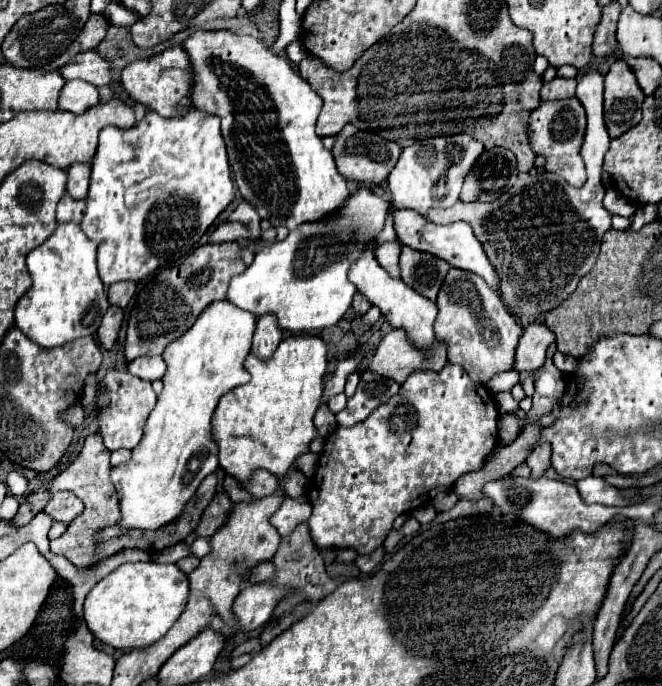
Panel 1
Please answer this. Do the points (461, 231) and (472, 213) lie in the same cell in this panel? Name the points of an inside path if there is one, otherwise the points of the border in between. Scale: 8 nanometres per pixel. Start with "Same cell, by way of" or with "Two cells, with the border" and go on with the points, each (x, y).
Two cells, with the border (424, 216), (428, 221), (438, 225), (445, 225), (454, 221), (466, 221), (472, 227), (474, 235), (482, 244), (486, 255), (490, 258), (497, 273)

